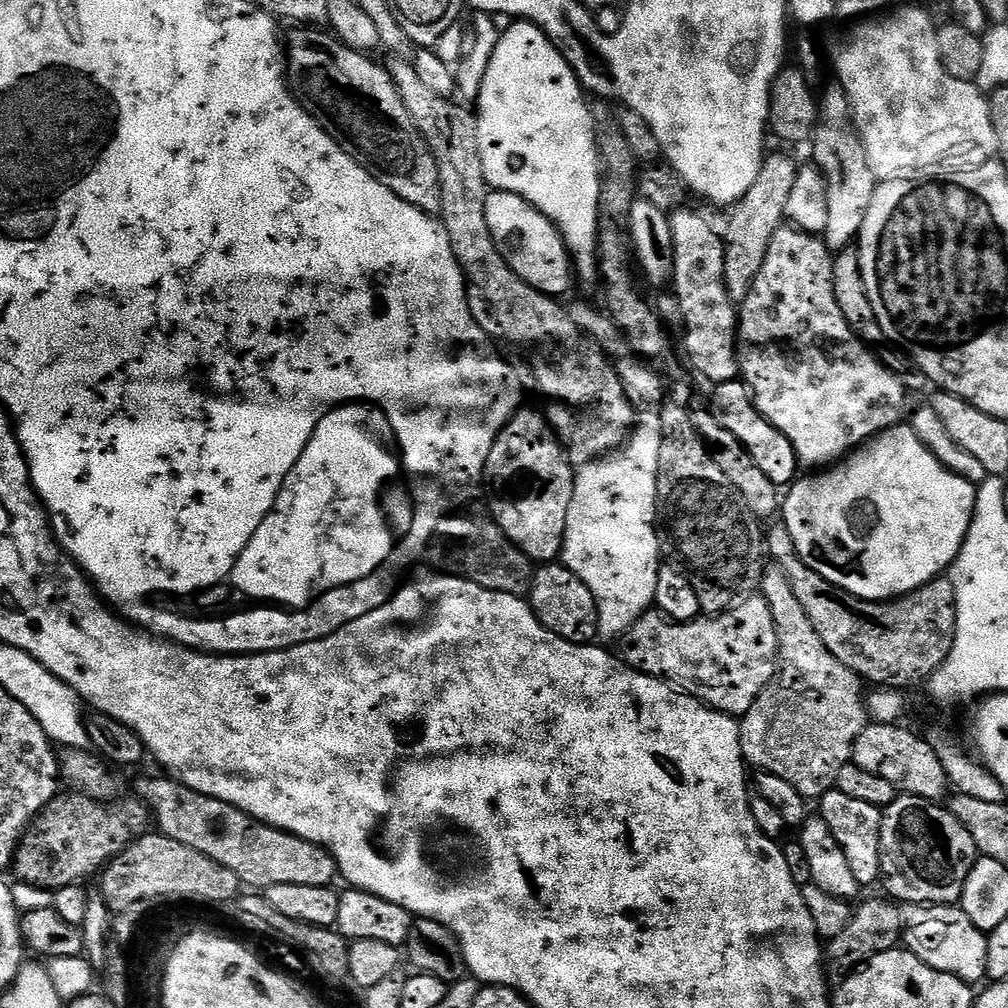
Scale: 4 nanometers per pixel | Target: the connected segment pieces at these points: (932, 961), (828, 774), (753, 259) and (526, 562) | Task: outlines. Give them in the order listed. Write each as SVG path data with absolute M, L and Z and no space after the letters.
M909 904L903 909L904 934L903 947L913 952L926 966L934 966L934 970L942 970L946 974L954 974L967 984L979 985L978 982L987 977L986 950L988 938L986 933L959 906L947 904Z
M769 567L759 591L774 614L780 650L772 683L758 694L748 713L739 717L742 754L756 770L778 774L798 794L819 798L835 789L838 770L851 761L854 742L870 722L866 684L826 650L784 572Z
M783 151L765 155L764 164L758 170L758 179L750 190L746 190L743 198L731 209L732 217L728 225L722 228L724 238L724 285L733 302L742 302L746 294L750 294L750 286L754 278L758 278L758 270L762 270L762 262L766 262L766 250L770 246L770 238L785 223L786 201L790 190L794 187L794 178L798 167Z
M468 510L449 514L438 522L426 549L427 559L432 559L431 567L446 576L457 576L466 582L474 582L486 590L527 597L532 591L533 560L518 550L510 538L506 538L504 531L487 511L464 511Z

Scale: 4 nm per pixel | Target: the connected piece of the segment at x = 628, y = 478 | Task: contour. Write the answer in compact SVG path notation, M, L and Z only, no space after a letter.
M655 415L639 417L628 439L606 456L592 460L576 472L574 494L566 514L562 563L594 594L600 623L599 639L619 641L653 607L662 557L662 537L656 523L656 487L658 486L658 450L662 450L662 426Z

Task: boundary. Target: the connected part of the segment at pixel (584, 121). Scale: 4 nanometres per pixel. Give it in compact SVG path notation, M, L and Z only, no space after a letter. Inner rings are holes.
M516 22L496 41L496 49L490 58L490 66L484 75L484 81L480 87L480 99L475 105L474 111L478 122L478 150L482 150L482 170L486 174L489 189L518 194L526 202L533 204L560 231L560 237L564 239L564 244L568 247L568 254L574 265L575 275L579 279L581 276L584 280L595 281L598 276L598 237L602 227L600 166L599 156L596 153L595 124L591 118L589 101L584 101L584 96L586 97L586 92L580 79L576 77L576 71L569 66L566 58L562 58L560 51L548 41L548 35L535 24Z

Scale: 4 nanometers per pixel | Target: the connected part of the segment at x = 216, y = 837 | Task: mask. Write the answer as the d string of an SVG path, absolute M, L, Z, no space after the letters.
M159 775L144 776L136 784L137 794L145 800L143 803L151 819L153 816L160 827L157 829L163 835L174 838L174 842L182 842L182 846L190 846L190 850L198 850L198 854L214 858L218 866L226 866L226 870L238 874L241 885L248 887L249 884L252 887L249 889L263 890L270 886L326 888L337 883L336 859L328 849L283 832L280 828L263 824L218 798L198 794L198 790L190 790L190 786L181 784L175 778Z

